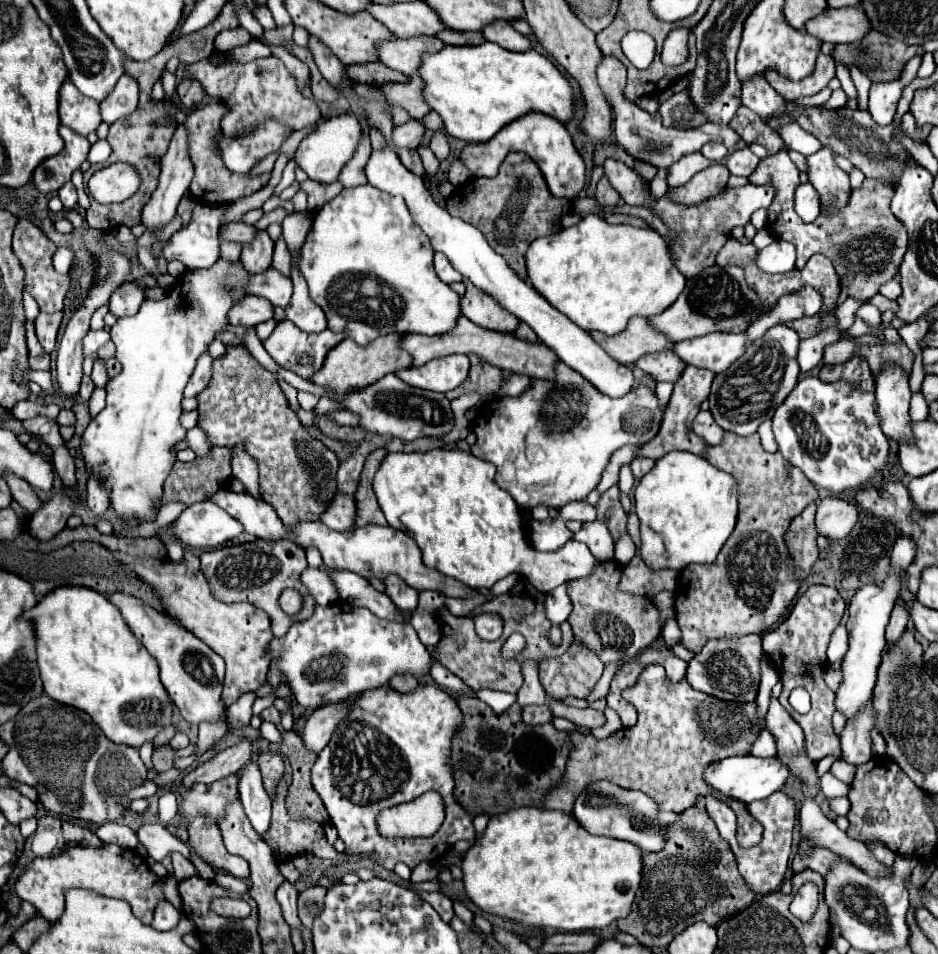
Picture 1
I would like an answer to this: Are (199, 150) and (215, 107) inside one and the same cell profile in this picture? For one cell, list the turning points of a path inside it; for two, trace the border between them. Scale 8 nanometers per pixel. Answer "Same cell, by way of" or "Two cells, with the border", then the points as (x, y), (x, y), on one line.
Same cell, by way of (203, 129)

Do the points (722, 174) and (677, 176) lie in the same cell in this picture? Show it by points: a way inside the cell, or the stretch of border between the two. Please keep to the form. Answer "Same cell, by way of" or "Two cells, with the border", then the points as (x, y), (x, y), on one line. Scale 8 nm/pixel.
Two cells, with the border (669, 187), (682, 187), (692, 179), (694, 174), (705, 170), (708, 166), (715, 163)

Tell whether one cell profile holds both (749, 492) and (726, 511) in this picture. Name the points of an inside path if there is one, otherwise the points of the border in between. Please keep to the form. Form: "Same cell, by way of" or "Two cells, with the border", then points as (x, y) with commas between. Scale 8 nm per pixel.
Two cells, with the border (711, 564), (714, 563), (726, 540), (732, 535), (736, 527), (739, 492), (734, 476), (729, 472), (724, 472), (721, 468), (716, 468), (705, 458)

